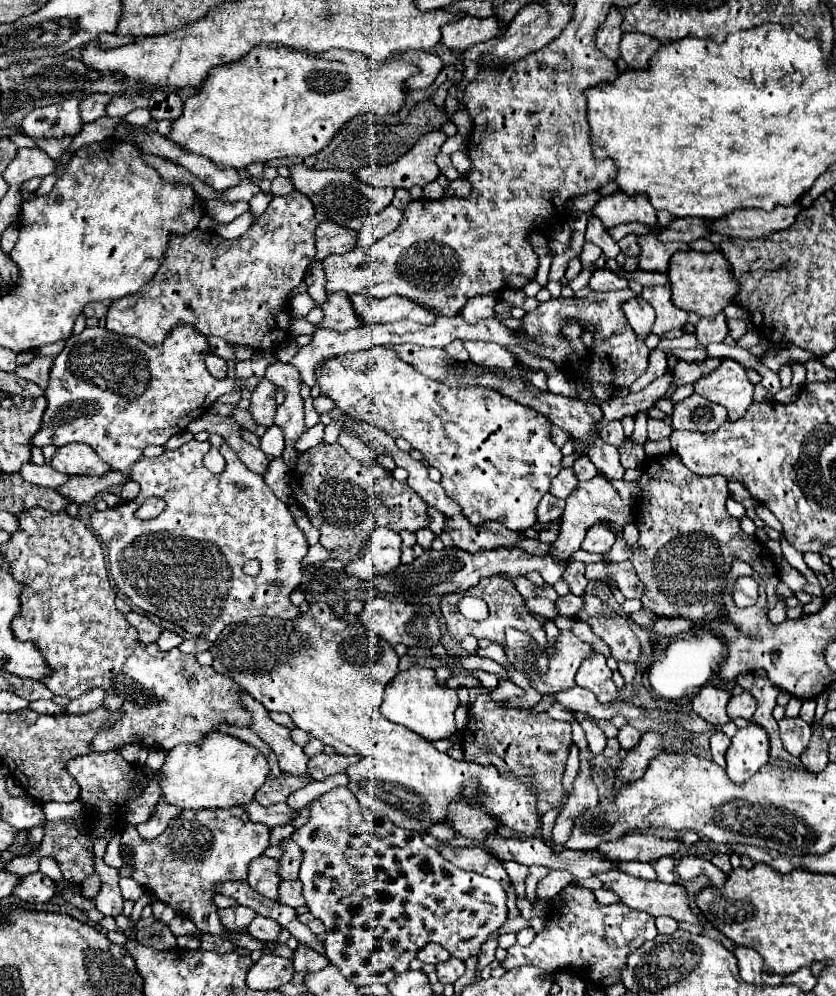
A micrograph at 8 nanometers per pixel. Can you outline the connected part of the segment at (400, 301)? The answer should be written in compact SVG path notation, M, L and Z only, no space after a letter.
M353 294L351 302L355 312L361 316L365 324L395 322L395 320L415 320L419 324L431 324L439 316L439 314L431 314L425 306L417 306L417 302L411 302L411 298L403 298L403 296L387 296L375 300L363 294Z

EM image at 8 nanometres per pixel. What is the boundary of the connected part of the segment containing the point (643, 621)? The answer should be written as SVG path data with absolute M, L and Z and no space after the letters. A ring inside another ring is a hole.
M643 608L631 614L629 617L640 626L651 626L656 619L655 615L651 611L643 610Z

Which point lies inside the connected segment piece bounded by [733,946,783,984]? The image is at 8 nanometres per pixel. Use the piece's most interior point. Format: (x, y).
(750, 965)

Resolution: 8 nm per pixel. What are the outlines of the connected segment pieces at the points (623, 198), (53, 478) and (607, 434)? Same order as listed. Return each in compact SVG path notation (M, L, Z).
M615 192L613 196L603 196L597 202L597 208L591 210L591 214L597 214L607 228L623 224L623 222L643 222L643 224L657 224L657 210L643 198L643 194L623 194Z
M27 462L27 464L21 466L21 476L27 482L37 484L37 486L43 486L43 488L59 488L59 486L63 486L71 478L67 474L59 474L49 464L37 466L37 464L31 464L31 462Z
M617 420L617 422L609 422L609 426L601 428L599 434L601 434L601 438L603 438L607 444L613 444L615 448L619 448L619 446L623 444L623 440L625 440L623 426L621 426L619 420Z

